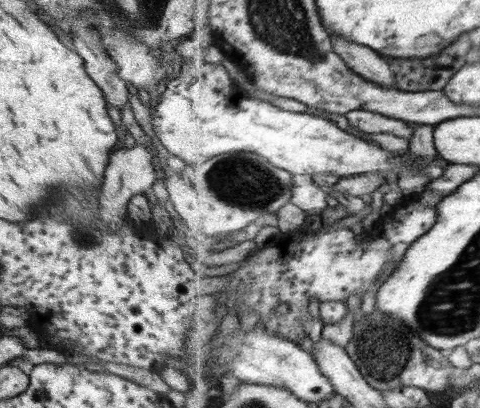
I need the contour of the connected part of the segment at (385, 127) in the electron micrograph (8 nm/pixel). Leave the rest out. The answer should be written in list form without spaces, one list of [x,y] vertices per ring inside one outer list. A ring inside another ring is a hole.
[[[353,111],[346,117],[352,127],[368,134],[394,134],[398,138],[406,138],[408,142],[412,142],[416,134],[416,130],[406,126],[406,121],[376,112]]]

